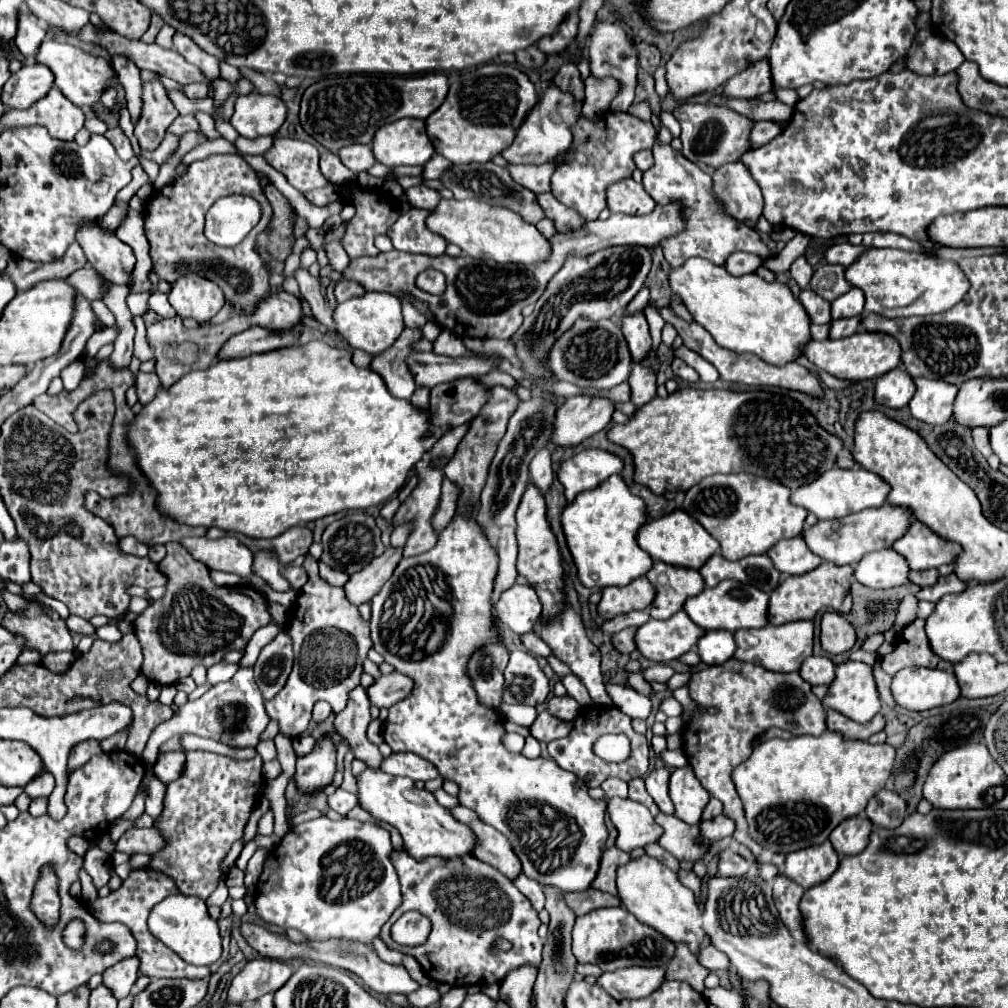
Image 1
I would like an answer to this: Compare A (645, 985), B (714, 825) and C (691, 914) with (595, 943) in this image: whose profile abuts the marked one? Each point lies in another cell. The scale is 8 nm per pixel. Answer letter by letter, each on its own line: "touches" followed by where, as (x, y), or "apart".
A: touches (635, 965)
B: apart
C: touches (647, 925)

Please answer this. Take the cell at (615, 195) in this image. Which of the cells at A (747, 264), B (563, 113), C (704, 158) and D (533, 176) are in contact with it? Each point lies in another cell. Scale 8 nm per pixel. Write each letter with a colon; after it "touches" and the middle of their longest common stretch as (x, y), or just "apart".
A: apart
B: apart
C: apart
D: apart

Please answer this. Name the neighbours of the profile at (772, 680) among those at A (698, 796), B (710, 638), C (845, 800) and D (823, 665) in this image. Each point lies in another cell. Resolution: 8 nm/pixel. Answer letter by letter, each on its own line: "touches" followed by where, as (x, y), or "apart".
A: touches (699, 780)
B: touches (721, 663)
C: touches (742, 802)
D: touches (805, 679)

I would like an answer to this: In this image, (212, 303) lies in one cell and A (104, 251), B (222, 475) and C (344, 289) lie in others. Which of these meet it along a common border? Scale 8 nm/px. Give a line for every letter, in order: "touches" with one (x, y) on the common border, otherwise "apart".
A: apart
B: apart
C: apart

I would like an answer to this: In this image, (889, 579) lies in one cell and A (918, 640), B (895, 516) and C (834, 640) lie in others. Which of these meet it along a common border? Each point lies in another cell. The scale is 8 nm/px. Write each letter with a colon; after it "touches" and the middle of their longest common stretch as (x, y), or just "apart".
A: apart
B: touches (870, 552)
C: apart

